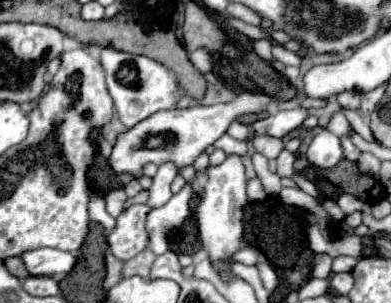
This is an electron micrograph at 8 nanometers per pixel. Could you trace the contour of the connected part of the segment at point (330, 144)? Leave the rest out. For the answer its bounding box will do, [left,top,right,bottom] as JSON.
[305,130,343,168]

